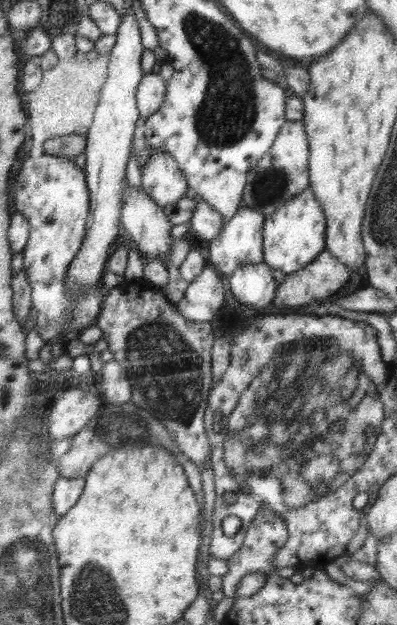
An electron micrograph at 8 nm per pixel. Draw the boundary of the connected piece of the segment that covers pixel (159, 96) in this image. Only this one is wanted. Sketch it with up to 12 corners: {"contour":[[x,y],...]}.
{"contour":[[144,73],[136,90],[141,117],[153,115],[166,93],[166,81]]}

